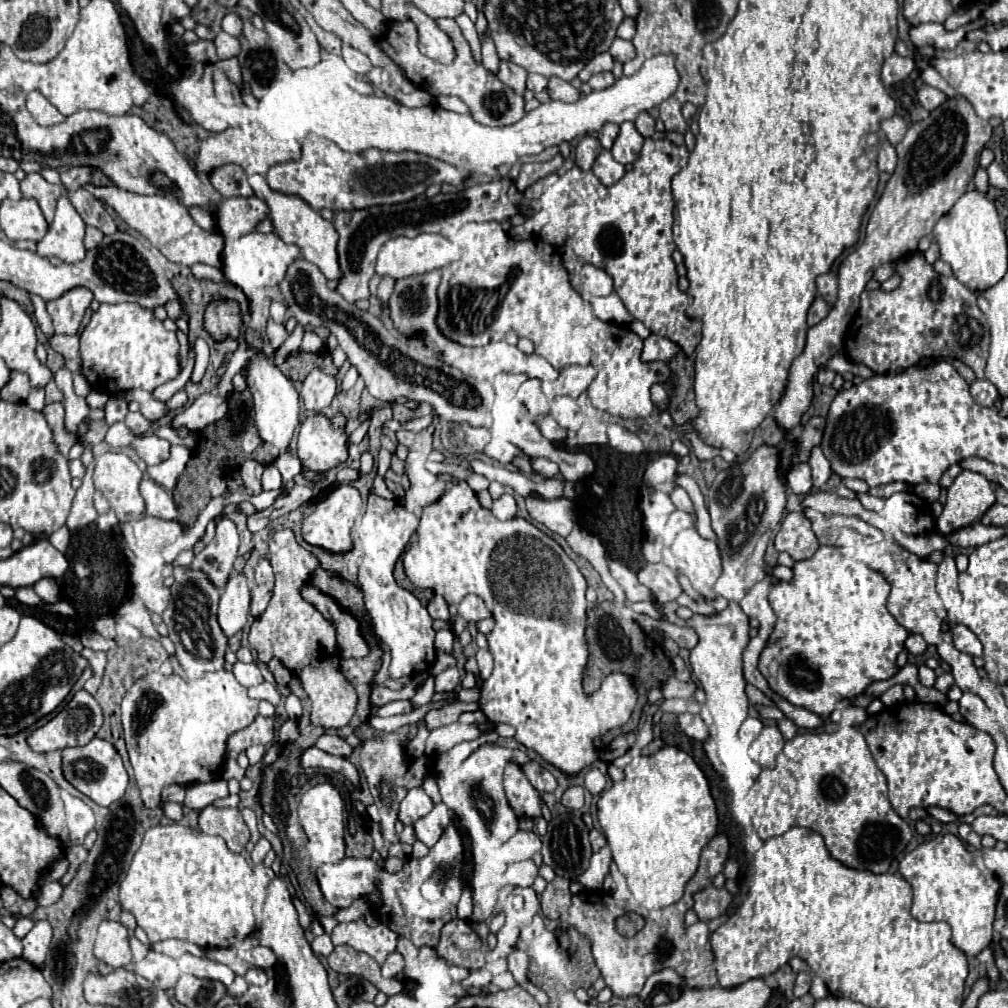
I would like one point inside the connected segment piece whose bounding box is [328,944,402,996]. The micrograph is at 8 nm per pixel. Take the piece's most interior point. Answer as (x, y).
(344, 959)

